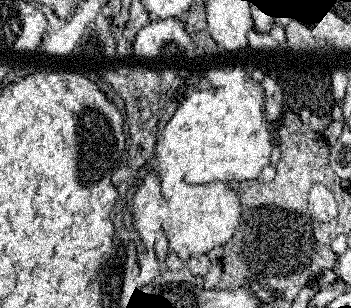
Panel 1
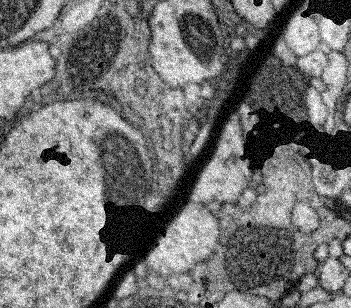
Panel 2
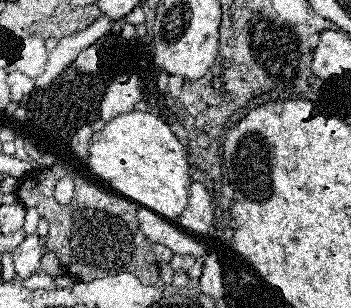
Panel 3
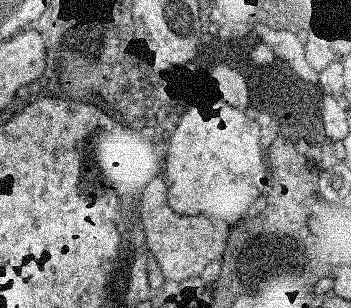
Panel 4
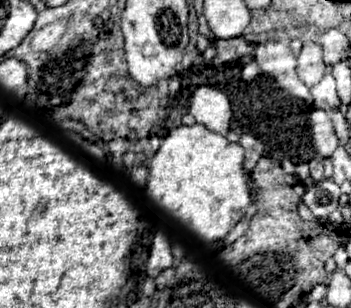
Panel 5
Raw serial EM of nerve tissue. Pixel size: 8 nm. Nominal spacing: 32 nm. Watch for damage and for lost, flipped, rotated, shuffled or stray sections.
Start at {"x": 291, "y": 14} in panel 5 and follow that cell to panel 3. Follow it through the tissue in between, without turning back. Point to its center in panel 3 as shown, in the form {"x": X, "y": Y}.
{"x": 43, "y": 10}

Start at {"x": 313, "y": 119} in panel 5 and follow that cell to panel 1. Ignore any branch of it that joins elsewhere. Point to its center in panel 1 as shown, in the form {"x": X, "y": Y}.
{"x": 340, "y": 81}

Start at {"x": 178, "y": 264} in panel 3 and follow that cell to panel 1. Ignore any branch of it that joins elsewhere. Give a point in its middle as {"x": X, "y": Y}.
{"x": 198, "y": 265}

